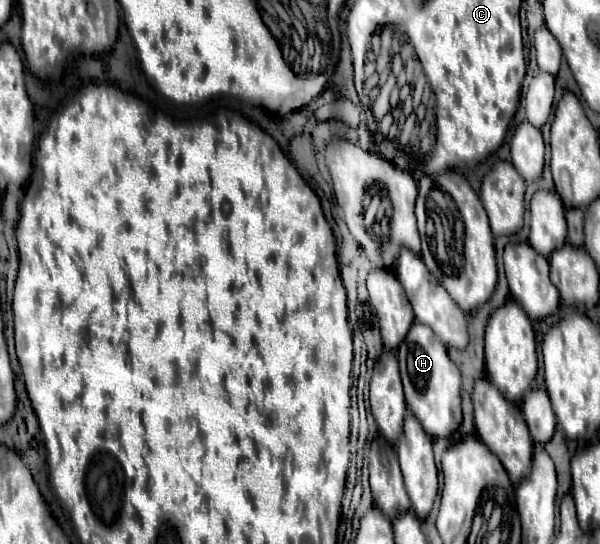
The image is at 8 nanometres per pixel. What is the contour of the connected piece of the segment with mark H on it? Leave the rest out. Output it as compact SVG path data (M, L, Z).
M418 321L412 323L406 339L398 347L398 361L400 361L400 373L404 383L404 395L408 409L416 415L416 419L422 423L424 431L428 431L430 437L446 437L460 425L460 371L450 361L448 351L440 339L436 339L436 333Z

